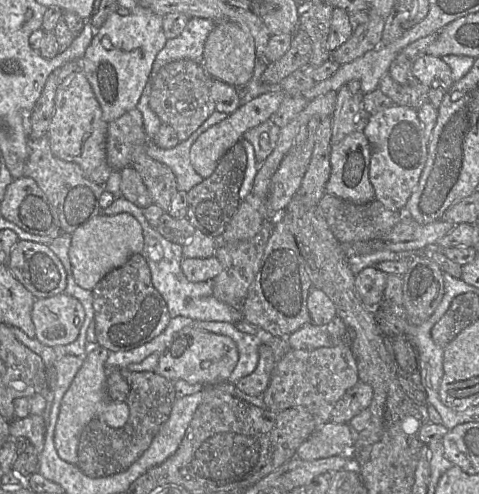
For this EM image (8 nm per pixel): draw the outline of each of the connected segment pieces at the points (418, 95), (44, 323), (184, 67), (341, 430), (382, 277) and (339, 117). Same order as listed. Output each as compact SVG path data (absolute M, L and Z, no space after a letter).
M389 73L381 78L379 88L392 100L393 104L408 106L417 111L429 101L427 86L420 82L411 86L401 85L393 80Z
M62 292L36 299L31 316L35 338L46 346L57 347L70 344L78 338L85 311L77 298Z
M187 59L168 63L154 77L149 106L162 123L174 128L179 142L187 140L216 110L210 96L212 79L202 64Z
M332 421L318 427L296 452L302 460L318 460L332 456L354 458L355 433L348 423Z
M367 267L356 275L356 289L366 307L375 309L383 302L388 275L377 267Z
M347 85L337 91L337 101L332 114L332 146L354 132L363 132L370 114L362 100L355 100Z

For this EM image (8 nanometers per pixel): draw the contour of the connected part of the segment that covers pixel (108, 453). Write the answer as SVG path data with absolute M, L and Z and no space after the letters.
M127 368L108 370L106 392L111 400L127 404L129 417L120 428L112 428L99 419L92 419L83 429L76 466L90 478L107 477L128 469L149 448L161 426L168 420L177 399L173 381L156 372L131 372Z

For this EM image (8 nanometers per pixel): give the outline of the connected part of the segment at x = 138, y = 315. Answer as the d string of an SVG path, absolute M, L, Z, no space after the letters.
M141 253L106 274L92 290L97 343L110 352L128 351L158 336L171 317L162 295L154 287L149 265Z

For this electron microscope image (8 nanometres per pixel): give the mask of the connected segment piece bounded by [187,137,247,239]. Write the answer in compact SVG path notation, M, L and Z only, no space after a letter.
M243 137L221 158L213 174L187 192L187 218L204 234L215 239L224 233L240 206L239 192L245 177L247 153L243 147Z

